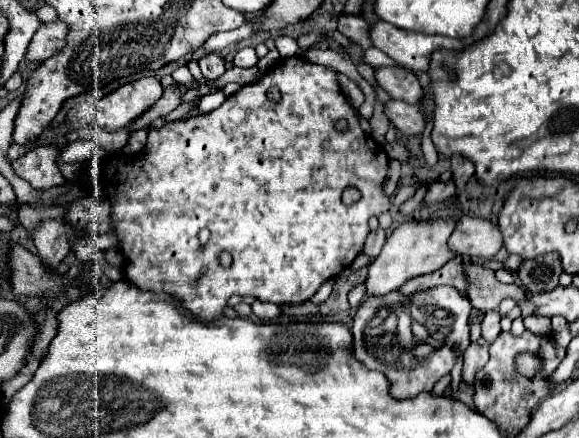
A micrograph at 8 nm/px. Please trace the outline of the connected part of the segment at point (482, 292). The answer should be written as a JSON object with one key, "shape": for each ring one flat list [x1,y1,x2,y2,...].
{"shape":[[463,263,463,271,465,271,465,277,469,279,467,297,469,297,471,305,475,309,479,309,481,313,497,309,499,303,505,297,521,301,527,295,517,285,503,285,503,283,499,283,495,279,495,271,493,269,485,269,485,267,473,265,473,263]]}

